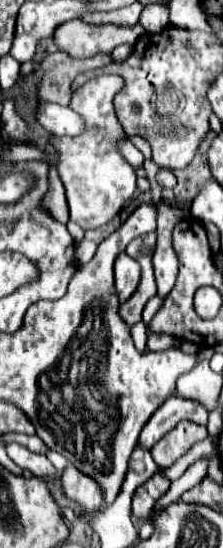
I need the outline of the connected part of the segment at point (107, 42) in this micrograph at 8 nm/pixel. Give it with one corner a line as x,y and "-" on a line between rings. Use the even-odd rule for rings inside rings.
81,19
64,22
56,27
54,45
66,51
70,57
84,59
96,53
110,53
116,45
134,45
142,37
144,29
140,25
132,29
120,29
116,25
88,25

